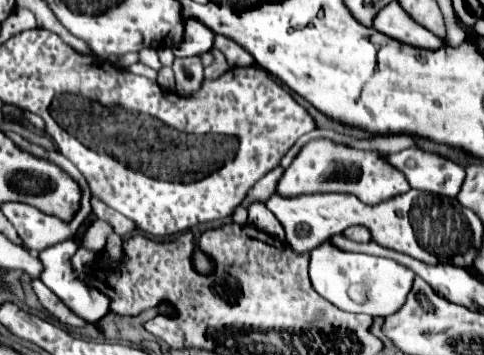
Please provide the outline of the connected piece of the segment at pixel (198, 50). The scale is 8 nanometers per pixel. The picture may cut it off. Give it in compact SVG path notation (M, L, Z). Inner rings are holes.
M190 17L185 23L185 31L181 44L173 46L173 54L177 58L183 56L197 56L211 50L215 34L197 18Z

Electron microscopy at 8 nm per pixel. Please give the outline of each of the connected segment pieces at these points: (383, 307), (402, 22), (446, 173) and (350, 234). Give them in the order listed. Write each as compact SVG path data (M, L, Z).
M323 242L319 248L311 252L309 274L311 274L313 288L337 308L345 312L361 312L361 314L383 316L383 318L397 312L405 304L405 298L411 292L413 278L415 278L415 274L409 268L389 258L349 254L331 246L329 242Z
M397 2L387 4L377 14L373 28L389 38L397 38L399 42L405 42L409 46L417 46L423 50L439 50L443 46L441 38L433 36L421 24L413 22L413 18L409 18L409 14L405 14L405 10Z
M417 146L391 154L387 160L407 176L411 188L449 198L455 198L459 194L465 178L465 170L459 164L439 154L425 152Z
M351 226L351 228L347 228L347 230L343 232L343 236L347 236L347 238L353 240L353 242L369 242L369 240L371 240L369 230L363 228L363 226Z

